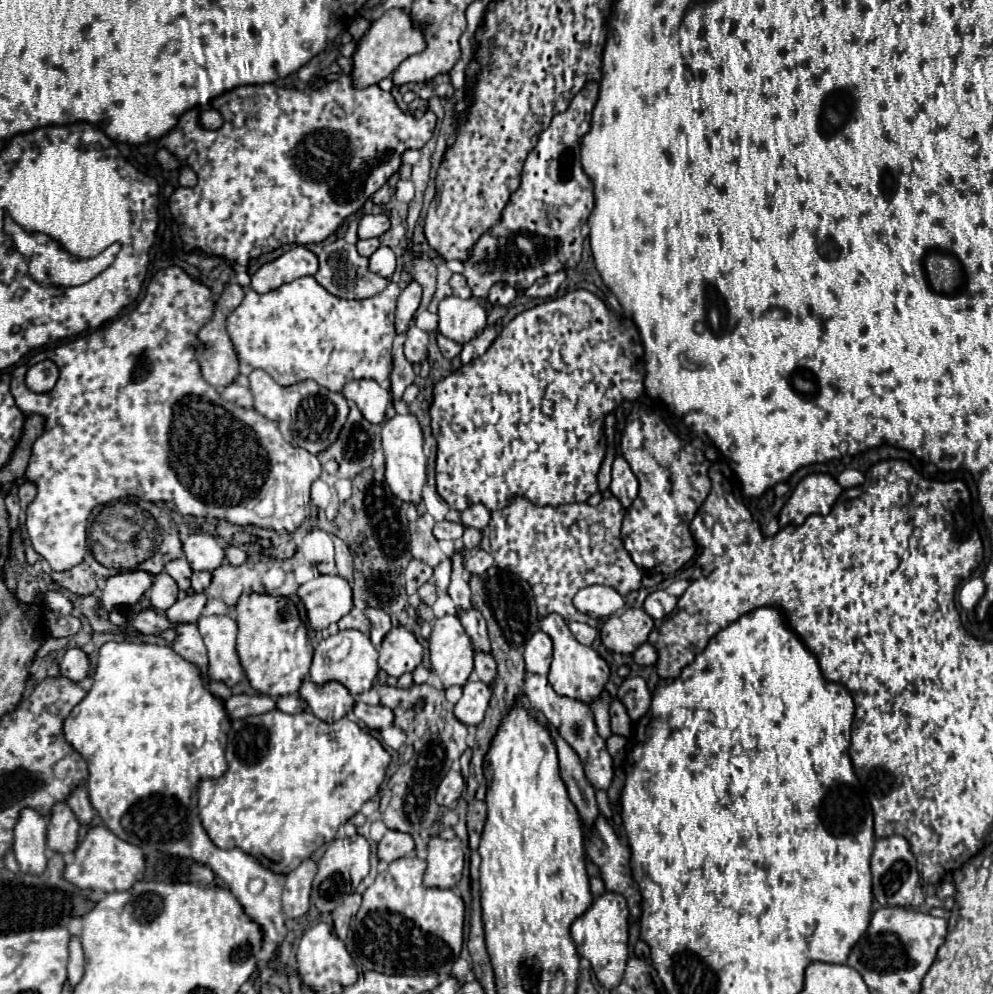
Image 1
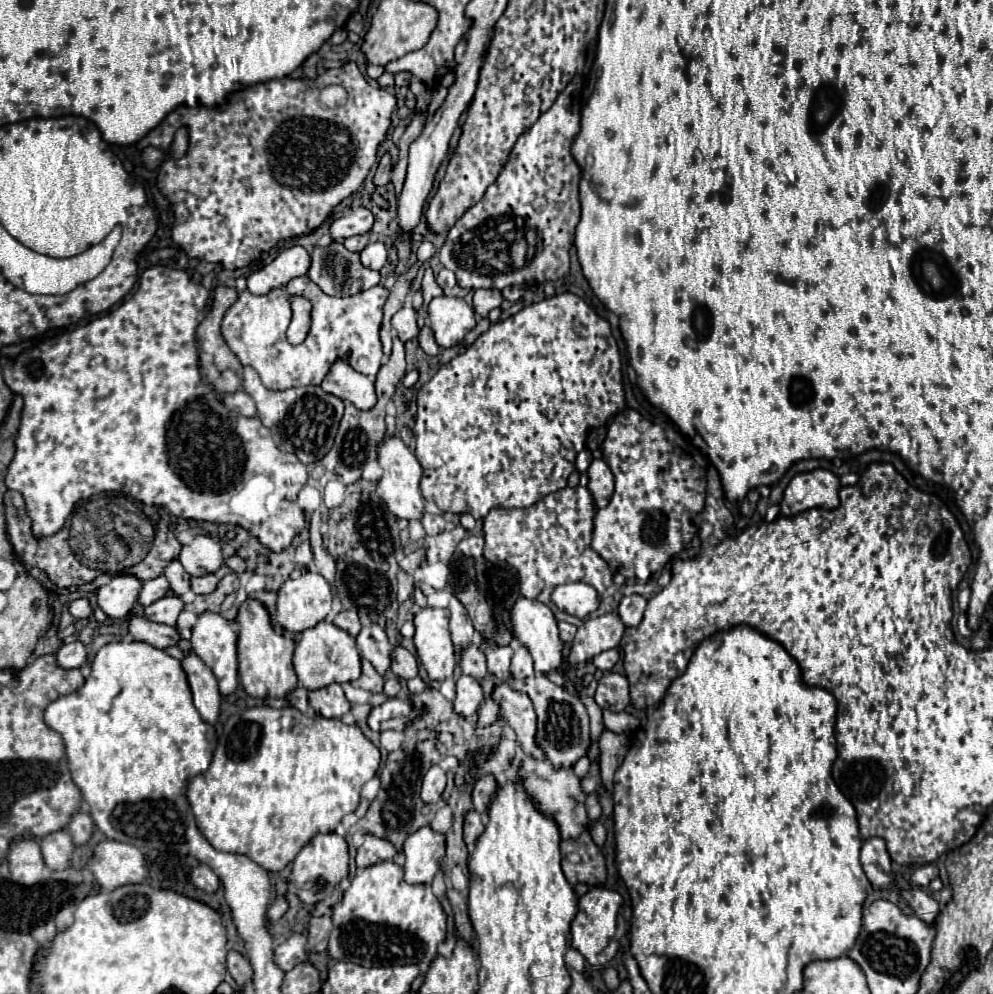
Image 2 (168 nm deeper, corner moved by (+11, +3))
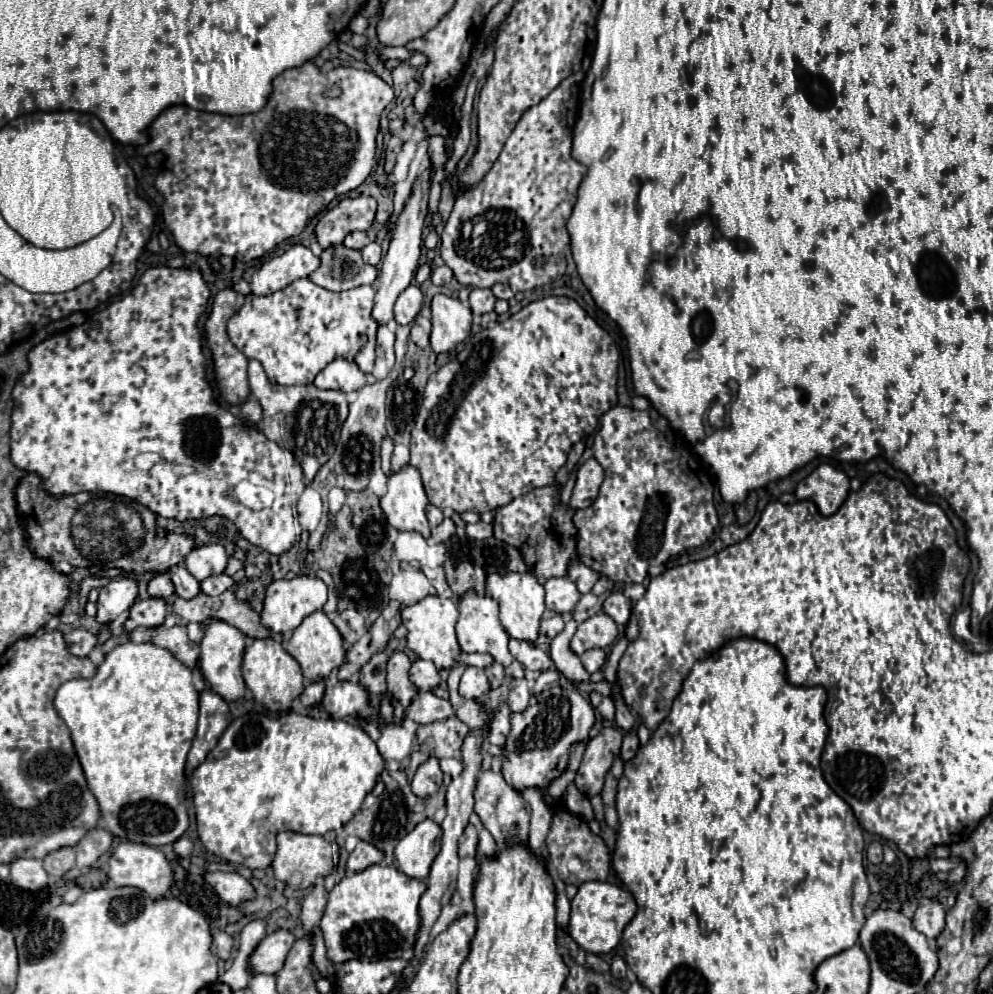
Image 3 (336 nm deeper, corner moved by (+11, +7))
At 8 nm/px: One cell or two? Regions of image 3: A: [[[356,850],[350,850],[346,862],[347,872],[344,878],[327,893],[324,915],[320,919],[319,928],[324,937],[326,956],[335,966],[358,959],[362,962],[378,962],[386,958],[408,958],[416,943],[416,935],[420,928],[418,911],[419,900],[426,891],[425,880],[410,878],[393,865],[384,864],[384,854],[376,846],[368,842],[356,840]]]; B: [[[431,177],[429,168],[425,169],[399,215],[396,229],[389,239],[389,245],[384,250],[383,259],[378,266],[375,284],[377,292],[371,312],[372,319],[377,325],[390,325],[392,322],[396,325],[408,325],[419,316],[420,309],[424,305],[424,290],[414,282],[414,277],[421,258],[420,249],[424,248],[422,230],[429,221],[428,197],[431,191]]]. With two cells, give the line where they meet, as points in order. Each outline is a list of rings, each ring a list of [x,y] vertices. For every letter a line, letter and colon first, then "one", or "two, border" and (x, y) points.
A: two, border (383, 863), (373, 863), (360, 871), (348, 873)
B: two, border (413, 282), (395, 299), (392, 307), (393, 321)

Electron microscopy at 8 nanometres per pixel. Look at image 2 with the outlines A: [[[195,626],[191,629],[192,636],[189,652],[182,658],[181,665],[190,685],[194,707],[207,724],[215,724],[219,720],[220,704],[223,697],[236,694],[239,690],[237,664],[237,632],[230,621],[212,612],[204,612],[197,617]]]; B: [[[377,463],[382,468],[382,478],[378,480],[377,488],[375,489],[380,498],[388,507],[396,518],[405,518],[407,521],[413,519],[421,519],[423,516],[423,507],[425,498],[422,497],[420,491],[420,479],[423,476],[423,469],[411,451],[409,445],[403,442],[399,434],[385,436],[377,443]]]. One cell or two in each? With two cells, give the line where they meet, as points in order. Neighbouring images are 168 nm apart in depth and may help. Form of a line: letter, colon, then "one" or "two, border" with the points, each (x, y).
A: two, border (192, 650), (214, 675), (219, 691), (223, 696)
B: one

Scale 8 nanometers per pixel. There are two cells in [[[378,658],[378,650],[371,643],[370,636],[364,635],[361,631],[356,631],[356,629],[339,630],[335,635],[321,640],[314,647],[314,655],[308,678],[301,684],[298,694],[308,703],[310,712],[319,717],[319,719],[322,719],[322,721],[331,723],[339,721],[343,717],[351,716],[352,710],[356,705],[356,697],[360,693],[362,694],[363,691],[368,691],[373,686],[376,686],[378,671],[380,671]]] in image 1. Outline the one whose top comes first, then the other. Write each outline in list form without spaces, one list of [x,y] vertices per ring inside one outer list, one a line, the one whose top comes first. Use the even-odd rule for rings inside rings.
[[[356,629],[339,630],[335,635],[327,637],[314,647],[314,655],[310,665],[308,678],[315,685],[325,685],[331,681],[342,683],[349,693],[357,697],[363,691],[370,690],[376,686],[378,680],[378,650],[371,643],[370,636],[364,635]]]
[[[306,678],[298,694],[308,703],[310,712],[327,723],[351,716],[356,705],[356,697],[338,681],[320,686],[311,682],[310,678]]]

